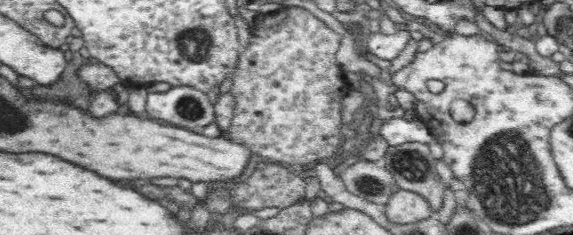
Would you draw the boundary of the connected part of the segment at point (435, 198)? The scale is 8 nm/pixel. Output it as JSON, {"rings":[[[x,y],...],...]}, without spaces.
{"rings":[[[407,142],[389,146],[376,163],[389,170],[398,189],[425,197],[435,213],[442,207],[446,185],[436,172],[437,160],[431,155],[428,144]]]}

